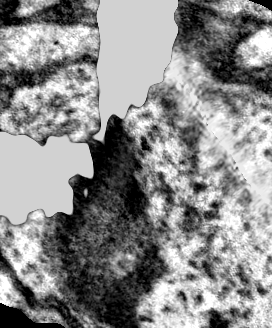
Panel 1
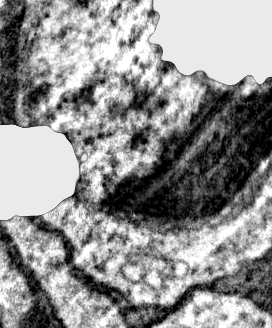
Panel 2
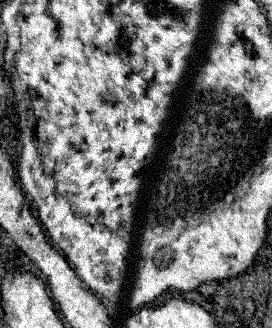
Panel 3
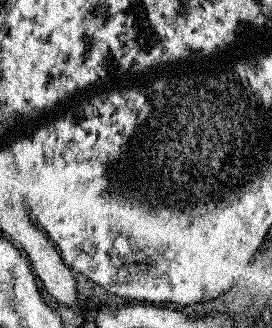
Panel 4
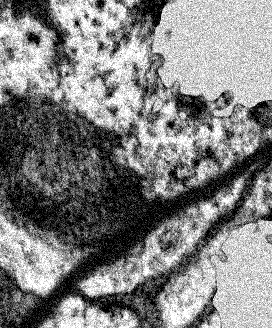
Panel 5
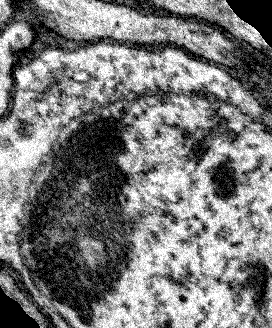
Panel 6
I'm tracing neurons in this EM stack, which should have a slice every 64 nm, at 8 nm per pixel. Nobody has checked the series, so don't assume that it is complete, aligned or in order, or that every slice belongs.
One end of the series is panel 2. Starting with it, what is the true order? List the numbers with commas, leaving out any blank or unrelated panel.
2, 1, 6, 5, 3, 4

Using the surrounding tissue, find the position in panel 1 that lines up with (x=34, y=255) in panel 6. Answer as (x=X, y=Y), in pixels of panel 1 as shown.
(x=71, y=290)

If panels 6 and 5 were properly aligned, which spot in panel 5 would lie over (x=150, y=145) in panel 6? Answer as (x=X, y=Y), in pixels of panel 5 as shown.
(x=179, y=182)

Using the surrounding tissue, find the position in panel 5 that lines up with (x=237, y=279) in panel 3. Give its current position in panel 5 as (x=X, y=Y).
(x=30, y=300)

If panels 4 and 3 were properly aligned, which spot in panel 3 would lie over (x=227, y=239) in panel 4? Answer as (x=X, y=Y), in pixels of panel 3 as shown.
(x=216, y=250)

